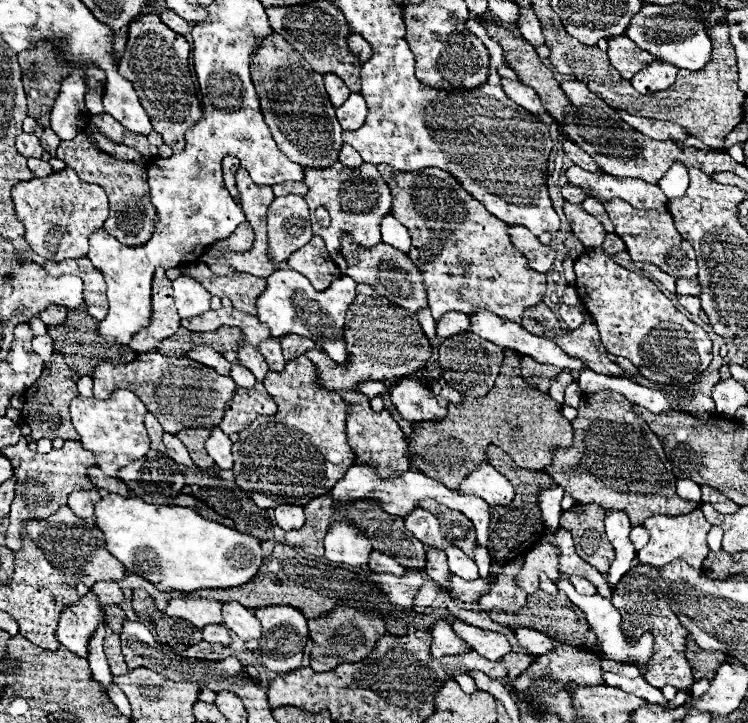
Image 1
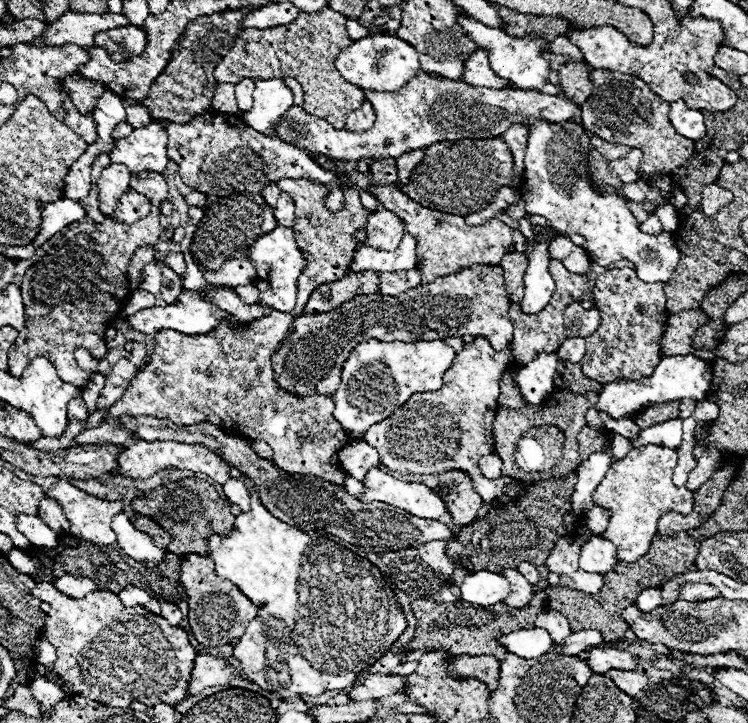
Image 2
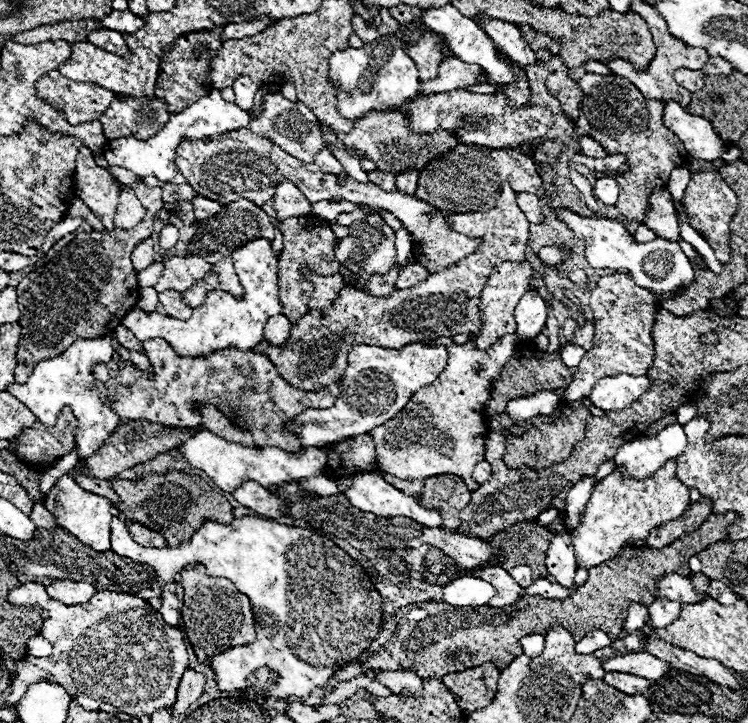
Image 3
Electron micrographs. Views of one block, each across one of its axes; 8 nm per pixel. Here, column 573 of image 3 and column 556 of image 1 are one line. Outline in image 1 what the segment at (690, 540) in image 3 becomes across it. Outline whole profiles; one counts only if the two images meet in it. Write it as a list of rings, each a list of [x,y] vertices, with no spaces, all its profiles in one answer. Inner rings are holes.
[[[536,590],[534,594],[528,596],[528,602],[524,608],[520,608],[518,612],[504,612],[504,610],[492,610],[490,612],[490,618],[494,622],[500,622],[504,626],[510,626],[510,628],[520,628],[520,626],[526,626],[526,628],[534,628],[534,630],[540,630],[540,632],[548,632],[552,636],[556,636],[558,640],[564,640],[564,642],[570,642],[578,648],[584,648],[584,650],[590,650],[590,652],[598,652],[600,646],[596,644],[598,638],[596,634],[592,632],[588,620],[586,620],[586,614],[574,606],[570,602],[570,598],[564,594],[564,592],[558,592],[558,594],[546,594],[544,590]]]

